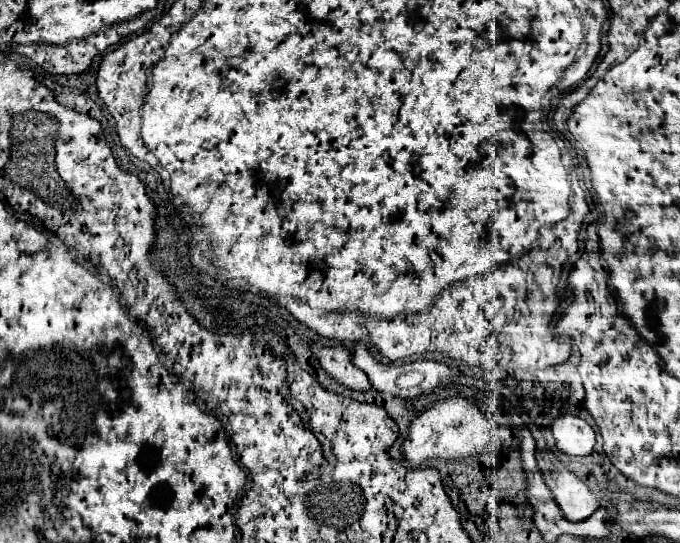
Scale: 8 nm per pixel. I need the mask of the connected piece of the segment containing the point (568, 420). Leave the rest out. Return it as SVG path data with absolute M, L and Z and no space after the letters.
M561 414L553 424L553 438L557 448L563 454L571 456L587 456L593 452L595 446L595 432L593 428L575 414Z

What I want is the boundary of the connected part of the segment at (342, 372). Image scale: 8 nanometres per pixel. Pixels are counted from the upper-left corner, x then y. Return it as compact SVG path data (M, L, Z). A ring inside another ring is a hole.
M311 344L311 350L317 356L317 360L321 360L321 368L327 370L341 384L345 384L353 390L369 390L371 388L371 384L369 384L367 376L363 374L363 370L359 370L351 362L351 352L347 352L345 346L319 348L319 346Z

